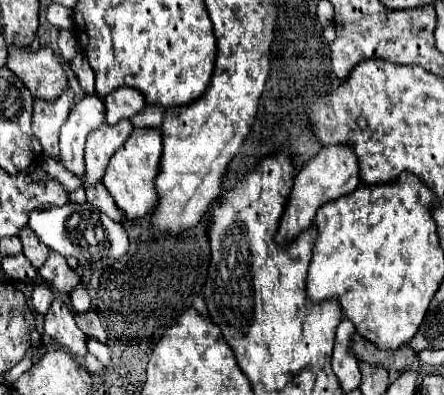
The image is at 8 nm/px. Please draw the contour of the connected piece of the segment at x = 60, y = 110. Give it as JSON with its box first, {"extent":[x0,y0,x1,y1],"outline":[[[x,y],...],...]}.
{"extent":[33,89,73,161],"outline":[[[65,89],[63,97],[59,101],[53,101],[47,105],[45,101],[35,101],[33,111],[33,133],[39,139],[43,151],[51,155],[55,161],[61,161],[59,157],[59,129],[65,123],[69,111],[73,105],[73,91]]]}

